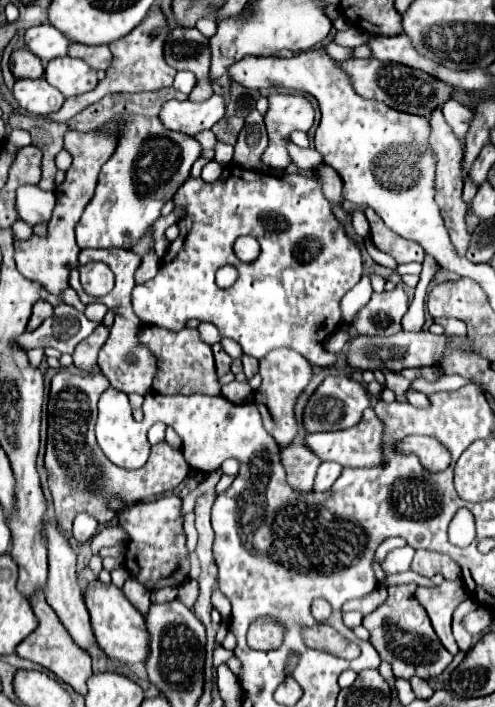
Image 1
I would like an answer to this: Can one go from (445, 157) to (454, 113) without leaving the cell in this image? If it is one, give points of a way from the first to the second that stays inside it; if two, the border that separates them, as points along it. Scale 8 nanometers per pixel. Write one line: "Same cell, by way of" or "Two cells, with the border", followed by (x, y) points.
Two cells, with the border (441, 107), (446, 122), (452, 127), (454, 134), (460, 139)

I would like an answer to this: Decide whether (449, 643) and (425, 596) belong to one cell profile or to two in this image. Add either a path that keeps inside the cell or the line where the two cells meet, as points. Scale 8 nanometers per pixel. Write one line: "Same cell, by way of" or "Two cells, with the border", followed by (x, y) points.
Same cell, by way of (438, 620)

